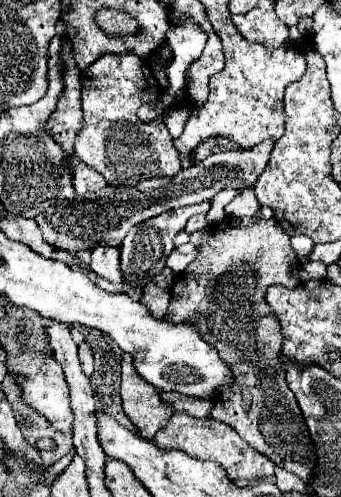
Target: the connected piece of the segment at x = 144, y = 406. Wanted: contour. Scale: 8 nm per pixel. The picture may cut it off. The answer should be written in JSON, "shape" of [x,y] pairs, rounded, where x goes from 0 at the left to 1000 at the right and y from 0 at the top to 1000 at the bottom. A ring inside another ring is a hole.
{"shape":[[[375,712],[358,720],[352,748],[358,821],[381,849],[399,857],[405,873],[446,889],[457,869],[493,853],[504,825],[463,801],[463,785],[452,785],[452,777],[434,777],[434,769],[416,769],[416,761],[405,761],[405,748],[393,744],[393,732],[381,732]]]}

